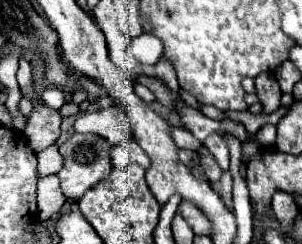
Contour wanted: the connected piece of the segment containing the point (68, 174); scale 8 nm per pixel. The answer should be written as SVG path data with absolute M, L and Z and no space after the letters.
M74 134L72 138L68 138L60 146L60 154L64 156L64 168L58 172L58 178L60 178L60 188L62 188L66 198L74 198L76 200L88 188L94 188L96 184L106 180L106 176L112 170L110 148L112 148L112 144L106 138L96 136L96 134Z

